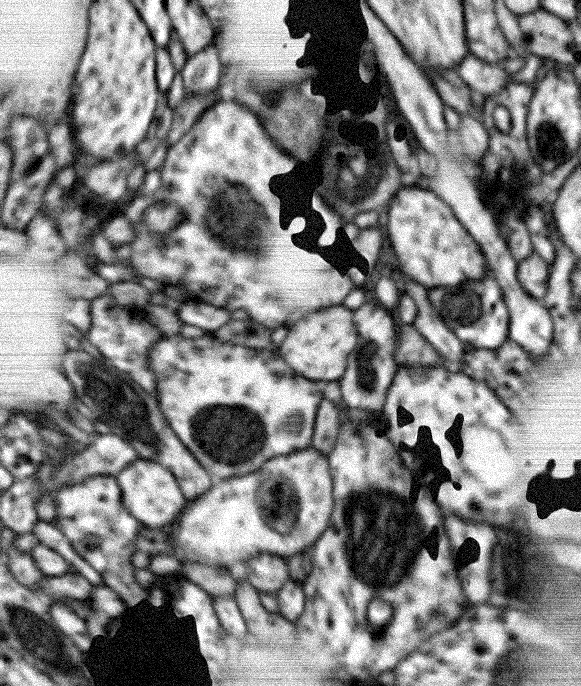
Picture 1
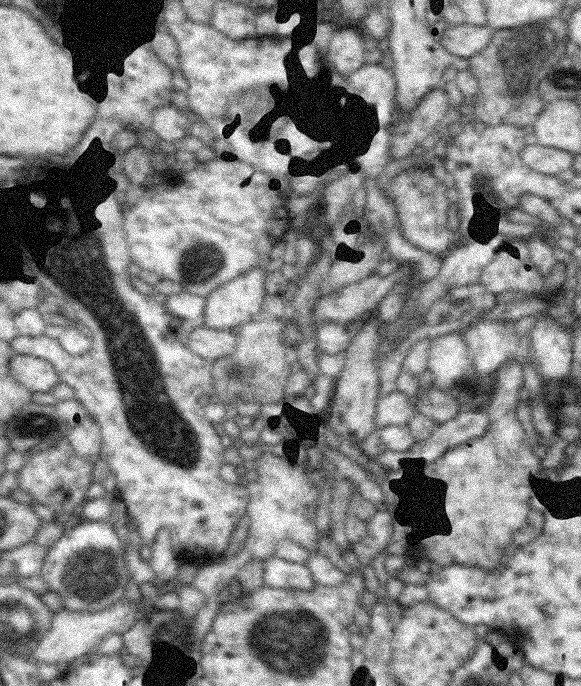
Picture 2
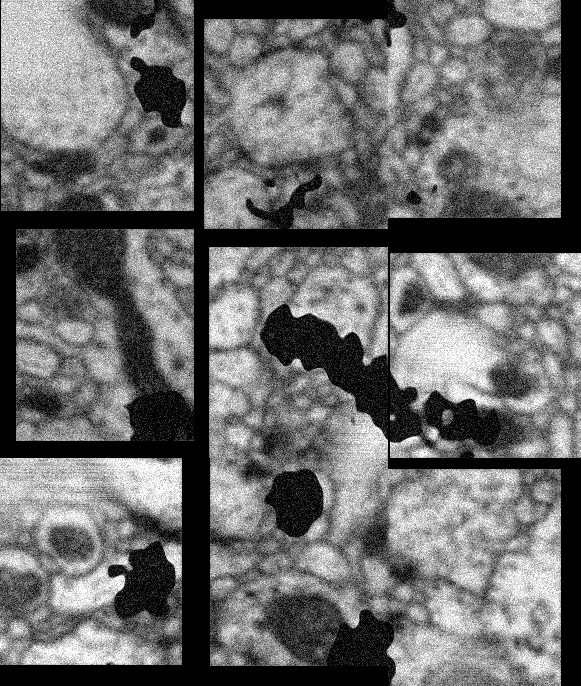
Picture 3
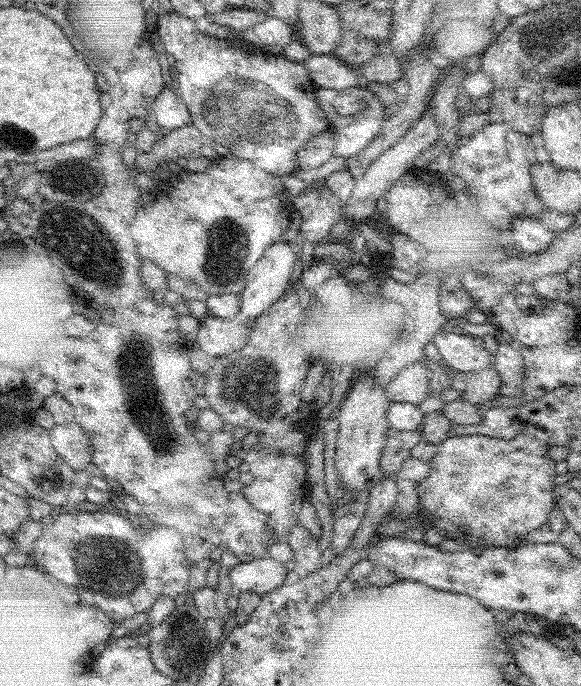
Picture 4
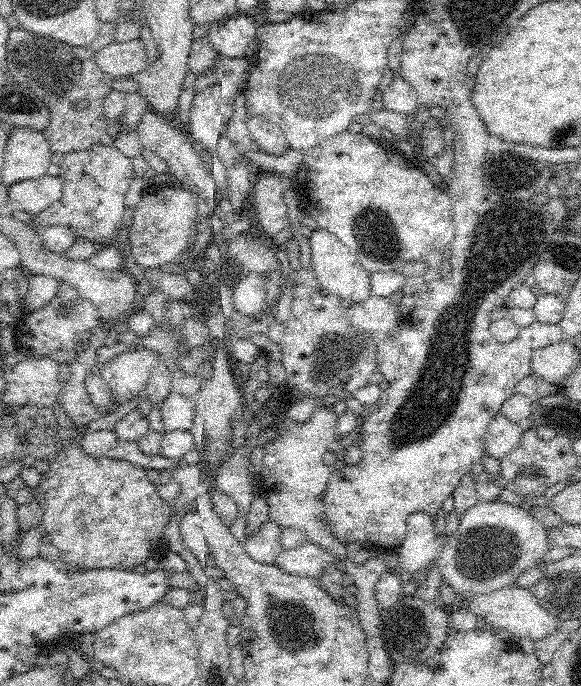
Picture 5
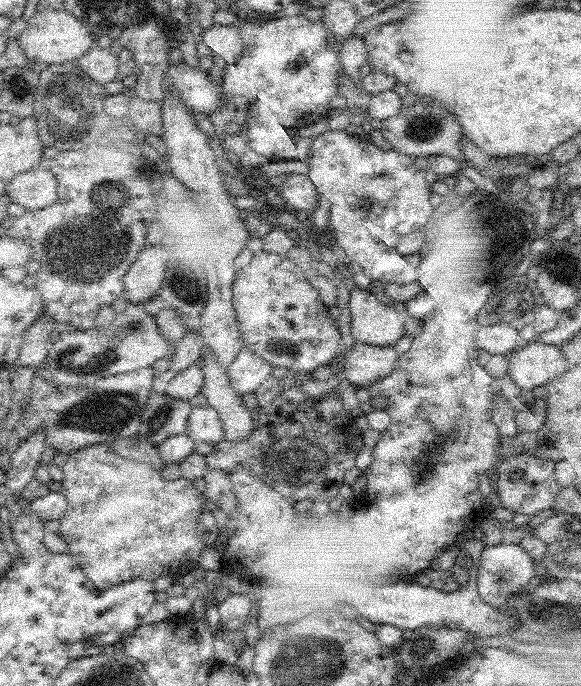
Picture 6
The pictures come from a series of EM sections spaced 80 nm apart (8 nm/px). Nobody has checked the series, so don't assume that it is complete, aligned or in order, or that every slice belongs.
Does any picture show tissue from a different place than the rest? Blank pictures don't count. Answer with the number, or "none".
1

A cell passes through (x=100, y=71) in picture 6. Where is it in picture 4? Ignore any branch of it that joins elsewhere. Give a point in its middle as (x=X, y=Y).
(x=463, y=41)

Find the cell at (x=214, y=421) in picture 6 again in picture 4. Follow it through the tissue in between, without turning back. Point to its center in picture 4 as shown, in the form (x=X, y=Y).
(x=410, y=386)

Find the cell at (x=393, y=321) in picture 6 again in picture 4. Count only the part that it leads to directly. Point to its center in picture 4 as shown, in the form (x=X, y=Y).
(x=266, y=283)

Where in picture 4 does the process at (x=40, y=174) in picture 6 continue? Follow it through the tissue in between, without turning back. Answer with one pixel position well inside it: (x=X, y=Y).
(x=570, y=193)

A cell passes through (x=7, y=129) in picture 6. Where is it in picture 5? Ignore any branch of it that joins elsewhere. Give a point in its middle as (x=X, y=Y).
(x=27, y=155)

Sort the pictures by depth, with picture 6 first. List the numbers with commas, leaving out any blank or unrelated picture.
6, 3, 2, 5, 4

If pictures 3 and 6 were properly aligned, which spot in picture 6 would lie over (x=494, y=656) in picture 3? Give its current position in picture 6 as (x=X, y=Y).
(x=79, y=659)

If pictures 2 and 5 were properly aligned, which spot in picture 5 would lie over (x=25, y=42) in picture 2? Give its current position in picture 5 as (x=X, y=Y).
(x=534, y=39)

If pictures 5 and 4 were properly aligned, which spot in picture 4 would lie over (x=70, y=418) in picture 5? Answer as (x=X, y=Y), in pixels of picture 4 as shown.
(x=522, y=397)

